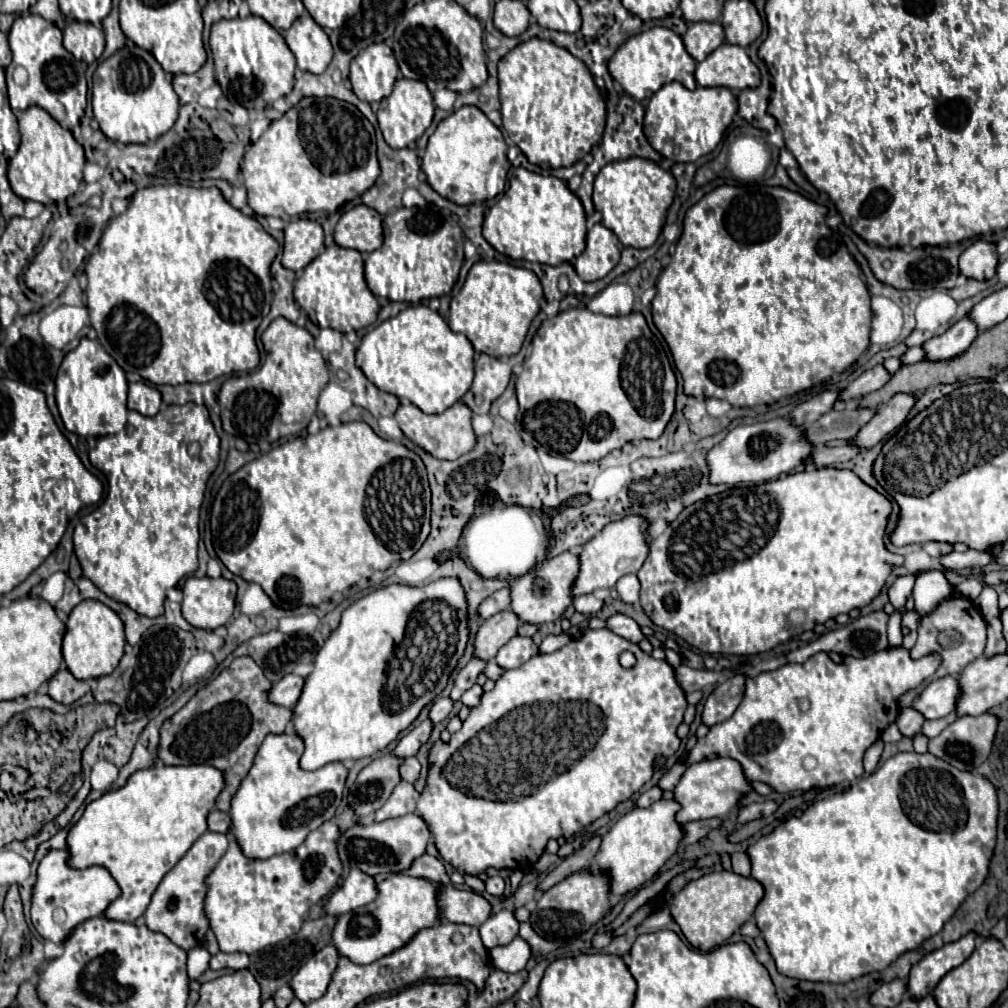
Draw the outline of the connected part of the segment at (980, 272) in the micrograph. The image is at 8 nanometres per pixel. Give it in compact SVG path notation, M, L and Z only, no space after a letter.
M976 240L960 254L960 272L974 280L988 280L994 276L998 264L996 244Z

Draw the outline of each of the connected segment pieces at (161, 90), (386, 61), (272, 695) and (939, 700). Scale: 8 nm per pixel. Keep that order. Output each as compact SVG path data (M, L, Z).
M132 40L106 58L92 76L92 108L100 130L116 142L144 144L168 132L178 118L178 96L156 58Z
M370 44L350 64L350 82L354 94L364 102L378 102L390 96L396 82L398 64L392 48L382 44Z
M294 674L282 676L280 682L274 682L272 688L268 690L268 700L272 704L292 708L292 704L296 704L296 700L300 698L300 688L302 686L304 686L304 678L294 676Z
M946 676L930 682L912 702L912 708L918 710L926 720L936 720L950 714L952 704L956 704L956 678Z

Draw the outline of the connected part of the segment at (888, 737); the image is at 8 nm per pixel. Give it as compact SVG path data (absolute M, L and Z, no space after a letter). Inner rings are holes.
M895 722L890 723L882 732L881 739L884 743L897 742L902 739L902 734L900 733Z

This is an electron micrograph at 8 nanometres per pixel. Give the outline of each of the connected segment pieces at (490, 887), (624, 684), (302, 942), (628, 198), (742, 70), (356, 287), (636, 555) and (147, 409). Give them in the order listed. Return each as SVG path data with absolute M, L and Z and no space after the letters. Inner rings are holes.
M490 876L486 880L486 892L492 896L502 896L504 894L504 880L500 876Z
M608 628L602 630L586 630L582 640L570 640L566 646L552 654L536 654L528 662L524 662L520 668L506 670L498 680L496 686L490 692L484 692L480 698L480 704L470 710L470 716L462 722L462 728L450 736L450 742L434 742L428 750L428 778L426 786L416 802L416 812L422 816L422 820L428 824L434 844L440 852L440 858L450 862L460 874L478 876L486 872L488 868L508 868L508 870L524 870L528 866L534 866L538 858L544 854L544 846L550 838L564 836L566 840L572 838L576 832L580 832L584 826L600 818L602 814L610 812L616 804L628 800L632 794L636 794L654 772L654 760L658 756L668 758L678 752L680 738L676 736L676 728L682 724L682 716L686 710L686 696L684 690L678 686L674 678L674 670L666 660L654 660L650 654L642 652L638 644L628 642ZM630 650L636 656L634 668L622 668L618 662L618 656Z
M324 916L318 920L306 920L302 924L300 932L296 932L294 936L282 940L276 946L270 946L270 948L258 952L256 956L250 956L248 970L252 972L252 976L258 980L260 988L262 988L262 1002L266 1002L282 984L288 984L288 980L292 980L292 976L296 974L296 968L300 968L300 964L304 964L304 960L308 960L308 956L312 956L312 952L318 952L320 948L324 948L332 942L330 932L332 932L334 922L336 922L334 916Z
M640 156L606 164L594 180L594 208L602 214L602 224L612 230L624 246L632 248L648 248L658 240L674 194L674 176L656 162Z
M724 42L706 60L698 62L696 82L700 86L724 86L730 90L756 88L760 86L760 70L742 46Z
M340 246L326 248L304 274L294 282L294 298L308 312L310 320L320 328L334 328L340 332L360 330L376 322L380 304L370 292L364 280L364 260L358 250L348 250Z
M626 516L618 522L606 524L604 530L598 532L592 540L588 540L578 554L580 568L572 584L572 598L582 594L592 594L594 590L600 588L612 588L618 582L618 578L622 578L624 574L638 572L646 556L648 556L646 526L644 520L640 520L640 516Z
M134 382L128 388L128 408L136 410L144 416L154 416L160 410L160 392L146 384L146 382Z

